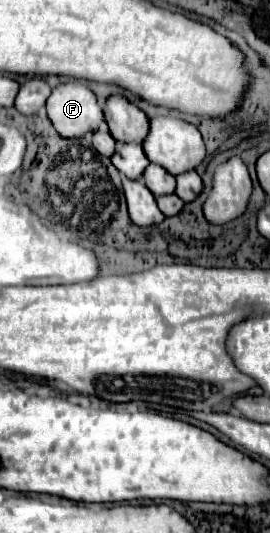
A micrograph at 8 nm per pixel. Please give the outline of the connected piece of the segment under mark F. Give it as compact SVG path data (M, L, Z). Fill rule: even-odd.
M67 79L53 89L47 99L47 115L63 137L81 137L91 133L103 121L97 97L77 79Z

